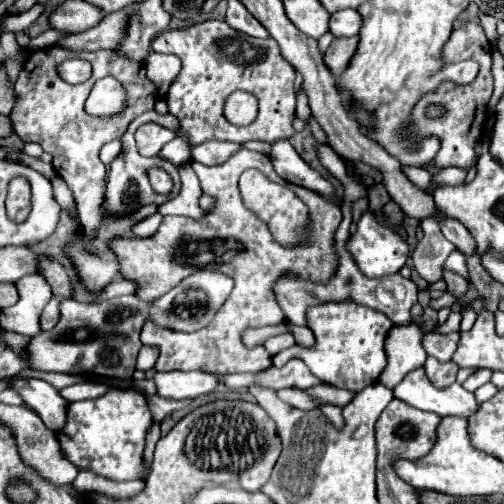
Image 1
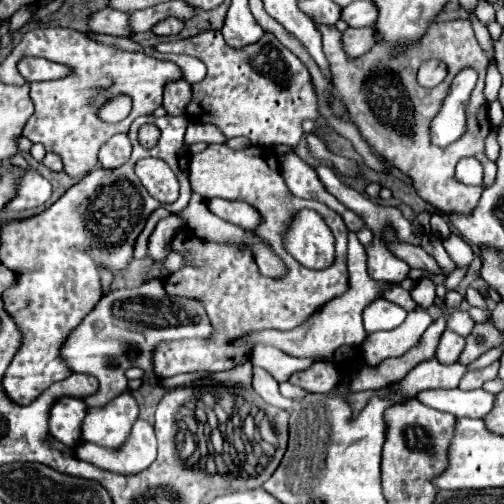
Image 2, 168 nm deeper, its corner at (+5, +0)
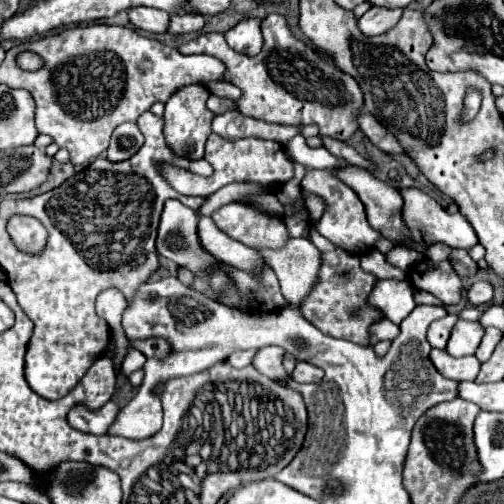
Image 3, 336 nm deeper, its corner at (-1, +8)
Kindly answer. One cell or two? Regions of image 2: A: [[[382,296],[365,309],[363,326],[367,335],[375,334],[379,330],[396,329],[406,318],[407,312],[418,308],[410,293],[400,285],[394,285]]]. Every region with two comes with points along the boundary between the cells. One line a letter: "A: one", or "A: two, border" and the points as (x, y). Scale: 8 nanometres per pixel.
A: two, border (382, 298), (400, 305), (407, 311)

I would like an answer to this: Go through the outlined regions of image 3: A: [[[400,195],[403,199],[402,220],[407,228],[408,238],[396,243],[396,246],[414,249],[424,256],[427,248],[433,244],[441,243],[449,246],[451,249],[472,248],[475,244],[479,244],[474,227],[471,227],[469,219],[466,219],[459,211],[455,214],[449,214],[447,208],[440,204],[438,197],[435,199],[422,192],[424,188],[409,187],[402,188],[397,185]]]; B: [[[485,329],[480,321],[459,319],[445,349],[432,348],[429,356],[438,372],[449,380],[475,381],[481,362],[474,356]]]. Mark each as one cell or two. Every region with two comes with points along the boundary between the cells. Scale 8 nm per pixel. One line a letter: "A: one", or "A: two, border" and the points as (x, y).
A: one
B: two, border (444, 349), (455, 356), (473, 355)

